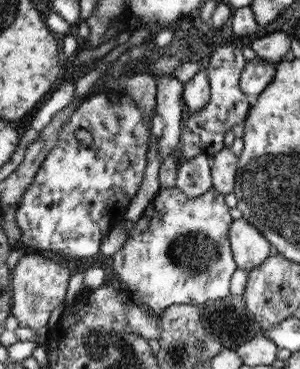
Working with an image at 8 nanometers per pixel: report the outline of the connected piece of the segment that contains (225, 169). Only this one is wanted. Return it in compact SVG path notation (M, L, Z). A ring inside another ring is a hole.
M224 146L211 158L211 178L214 189L222 194L232 192L236 184L239 157L230 148Z

